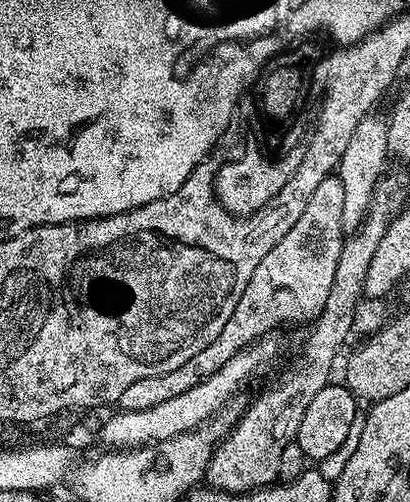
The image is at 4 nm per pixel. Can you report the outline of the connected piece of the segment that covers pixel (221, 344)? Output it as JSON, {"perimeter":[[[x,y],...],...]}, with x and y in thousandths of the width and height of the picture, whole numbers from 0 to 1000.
{"perimeter":[[[822,351],[780,359],[771,367],[771,382],[751,390],[751,406],[741,406],[741,422],[732,422],[732,438],[702,454],[700,466],[683,476],[683,486],[624,526],[624,542],[615,542],[615,558],[605,558],[605,574],[585,582],[585,598],[576,598],[576,622],[556,629],[556,645],[537,653],[537,669],[507,685],[507,693],[478,701],[468,717],[439,725],[439,733],[420,733],[420,741],[390,741],[390,749],[351,749],[351,757],[332,757],[315,773],[293,781],[283,803],[288,817],[349,817],[380,805],[400,805],[400,797],[422,797],[427,789],[459,781],[459,773],[478,773],[517,741],[546,733],[566,709],[576,709],[602,689],[617,689],[634,673],[666,667],[666,657],[685,649],[707,649],[715,641],[763,643],[800,606],[800,582],[810,582],[810,558],[820,558],[820,526],[829,518],[839,460],[839,367]]]}

